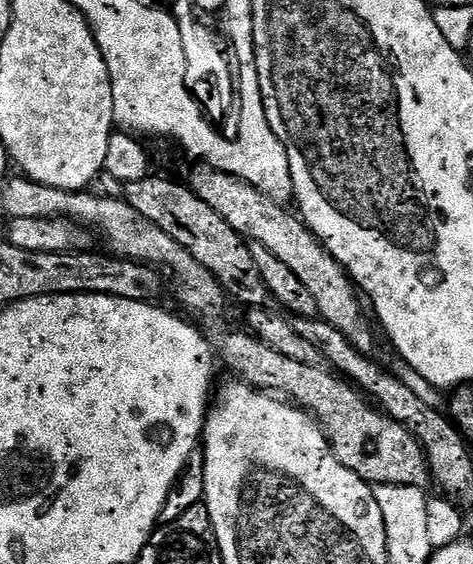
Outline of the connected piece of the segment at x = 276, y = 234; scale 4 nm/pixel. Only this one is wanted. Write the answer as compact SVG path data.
M196 164L192 170L190 185L199 198L206 200L234 232L238 232L248 242L257 242L266 248L266 252L274 252L302 284L306 284L310 296L318 300L318 315L323 321L334 324L339 332L347 336L363 352L371 351L372 330L368 327L366 319L360 315L360 302L356 299L357 287L350 279L350 275L340 262L324 249L319 238L308 229L308 226L295 213L288 211L287 205L270 200L258 188L254 188L249 182L243 182L234 174L228 174L224 170L215 170L207 164Z

